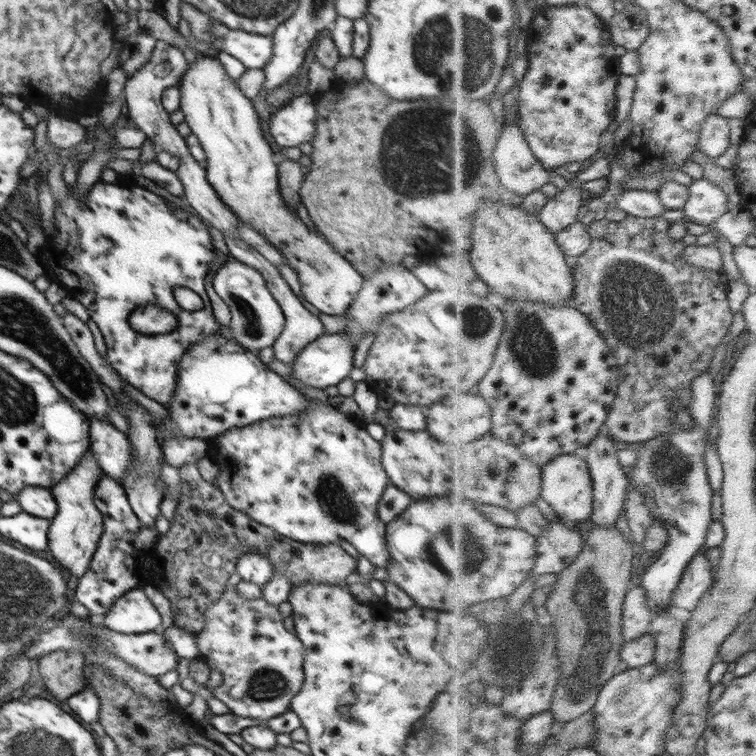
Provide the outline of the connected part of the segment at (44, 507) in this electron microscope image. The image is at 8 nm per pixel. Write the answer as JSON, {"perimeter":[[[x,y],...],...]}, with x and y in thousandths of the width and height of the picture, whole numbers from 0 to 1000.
{"perimeter":[[[32,644],[22,661],[32,677],[69,689],[77,677],[77,667],[67,646]]]}

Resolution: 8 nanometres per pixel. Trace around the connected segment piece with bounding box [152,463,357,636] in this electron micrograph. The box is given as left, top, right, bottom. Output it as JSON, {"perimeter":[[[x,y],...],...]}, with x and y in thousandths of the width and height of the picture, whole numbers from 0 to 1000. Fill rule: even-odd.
{"perimeter":[[[246,612],[237,619],[238,623],[238,634],[241,640],[239,649],[239,661],[237,663],[235,669],[231,675],[230,688],[228,688],[225,700],[218,705],[210,708],[208,712],[208,717],[202,722],[206,733],[201,738],[204,741],[204,749],[201,754],[204,755],[204,778],[208,778],[214,783],[225,795],[226,807],[229,810],[229,828],[235,828],[235,831],[241,831],[245,833],[249,841],[255,840],[261,836],[267,835],[270,832],[270,808],[275,804],[275,800],[280,800],[283,795],[288,795],[291,790],[294,790],[294,784],[299,782],[299,776],[302,775],[300,767],[303,762],[312,757],[312,745],[315,743],[315,737],[317,737],[317,731],[323,731],[325,729],[331,729],[331,726],[336,726],[336,729],[341,729],[341,731],[347,734],[352,734],[354,737],[354,742],[357,742],[357,747],[360,747],[361,753],[368,753],[368,755],[376,755],[376,761],[381,763],[381,769],[384,769],[385,778],[392,776],[392,774],[397,774],[397,771],[405,771],[405,769],[413,769],[413,771],[434,771],[438,774],[455,772],[458,765],[463,762],[463,759],[468,759],[472,754],[472,741],[468,737],[463,735],[458,728],[452,726],[447,718],[398,718],[392,717],[392,714],[382,713],[380,709],[372,708],[365,704],[362,700],[349,696],[337,688],[333,688],[331,683],[323,680],[323,677],[317,677],[317,675],[312,675],[310,671],[306,671],[300,661],[296,659],[294,649],[288,644],[280,644],[276,639],[272,639],[262,624],[262,619],[257,612]]]}

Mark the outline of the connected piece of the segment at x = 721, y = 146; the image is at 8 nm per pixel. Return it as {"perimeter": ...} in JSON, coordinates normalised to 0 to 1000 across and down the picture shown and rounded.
{"perimeter":[[[952,149],[937,153],[934,163],[931,163],[931,171],[929,171],[926,197],[934,205],[948,209],[960,204],[968,190],[967,159]]]}

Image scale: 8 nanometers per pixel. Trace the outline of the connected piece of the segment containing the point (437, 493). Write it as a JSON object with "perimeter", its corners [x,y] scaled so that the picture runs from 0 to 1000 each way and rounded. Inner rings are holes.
{"perimeter":[[[537,569],[513,570],[508,575],[505,590],[505,616],[511,623],[516,640],[541,653],[548,660],[585,657],[598,649],[598,635],[593,630],[599,627],[599,611],[594,602],[599,598],[593,587],[582,587],[577,581],[556,569],[556,571],[537,571]]]}

